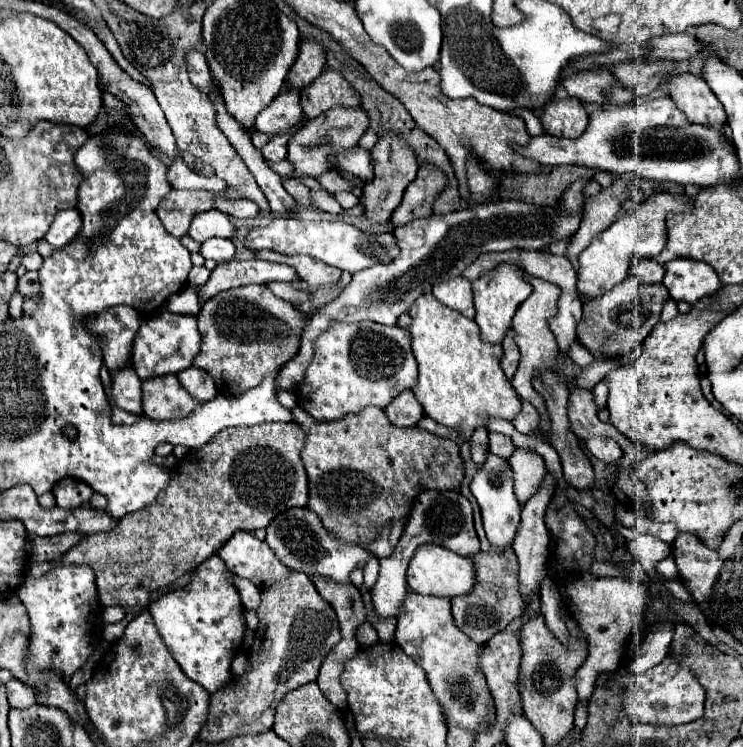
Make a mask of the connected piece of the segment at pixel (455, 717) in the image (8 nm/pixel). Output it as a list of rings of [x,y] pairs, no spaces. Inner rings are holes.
[[[408,591],[402,607],[396,615],[396,635],[394,641],[408,653],[428,677],[428,683],[442,705],[448,723],[456,723],[464,729],[480,731],[484,729],[484,717],[492,703],[484,673],[478,667],[478,653],[482,645],[470,641],[456,625],[450,613],[450,599],[446,597],[428,597],[414,591]]]

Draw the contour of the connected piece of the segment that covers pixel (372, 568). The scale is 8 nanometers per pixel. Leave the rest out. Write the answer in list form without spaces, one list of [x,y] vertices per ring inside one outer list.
[[[372,557],[370,561],[366,561],[364,565],[364,589],[370,591],[372,585],[376,583],[376,577],[378,577],[378,559]]]

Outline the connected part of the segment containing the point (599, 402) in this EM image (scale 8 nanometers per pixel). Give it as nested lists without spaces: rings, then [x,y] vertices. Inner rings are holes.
[[[600,381],[600,383],[598,383],[594,389],[592,389],[592,393],[594,393],[594,401],[598,409],[600,410],[606,407],[608,397],[608,389],[606,389],[606,383],[604,383],[604,381]]]

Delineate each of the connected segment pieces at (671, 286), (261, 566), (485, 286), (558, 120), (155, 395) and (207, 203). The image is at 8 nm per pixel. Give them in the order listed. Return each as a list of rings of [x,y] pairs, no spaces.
[[[672,259],[664,263],[664,285],[674,297],[674,301],[688,301],[694,305],[702,297],[708,297],[716,293],[722,283],[716,275],[716,271],[700,261],[690,259]]]
[[[248,531],[234,533],[218,555],[232,573],[252,581],[258,589],[270,587],[284,575],[282,563],[274,557],[274,551]]]
[[[498,263],[488,273],[474,279],[472,289],[474,289],[474,305],[476,305],[474,321],[480,327],[482,341],[500,343],[512,325],[514,313],[532,295],[532,285],[524,279],[524,269],[518,263]]]
[[[576,97],[554,99],[544,107],[542,123],[548,135],[554,137],[580,137],[588,125],[588,113]]]
[[[164,375],[142,383],[142,409],[150,419],[178,419],[188,415],[198,405],[200,403],[182,389],[176,375]]]
[[[172,189],[158,205],[156,215],[160,217],[160,221],[168,233],[172,233],[174,237],[182,237],[188,233],[190,221],[194,219],[196,213],[216,209],[218,197],[232,199],[232,201],[246,199],[236,189],[224,189],[220,193],[206,191],[206,189],[192,189],[192,191]]]

